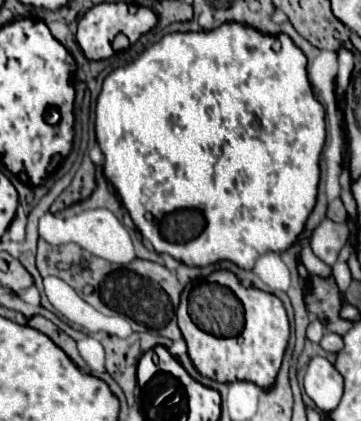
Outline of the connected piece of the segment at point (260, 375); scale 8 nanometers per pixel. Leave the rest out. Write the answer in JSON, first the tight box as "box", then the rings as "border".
{"box":[176,285,290,389],"border":[[[188,285],[181,293],[180,303],[176,310],[177,323],[186,343],[188,355],[198,369],[200,375],[214,379],[218,383],[232,383],[232,381],[252,381],[262,389],[270,389],[276,381],[280,371],[280,363],[284,357],[284,349],[288,345],[290,325],[282,301],[266,291],[256,289],[256,295],[248,295],[248,291],[236,293],[240,303],[248,303],[246,325],[238,337],[214,337],[194,325],[188,314]]]}

